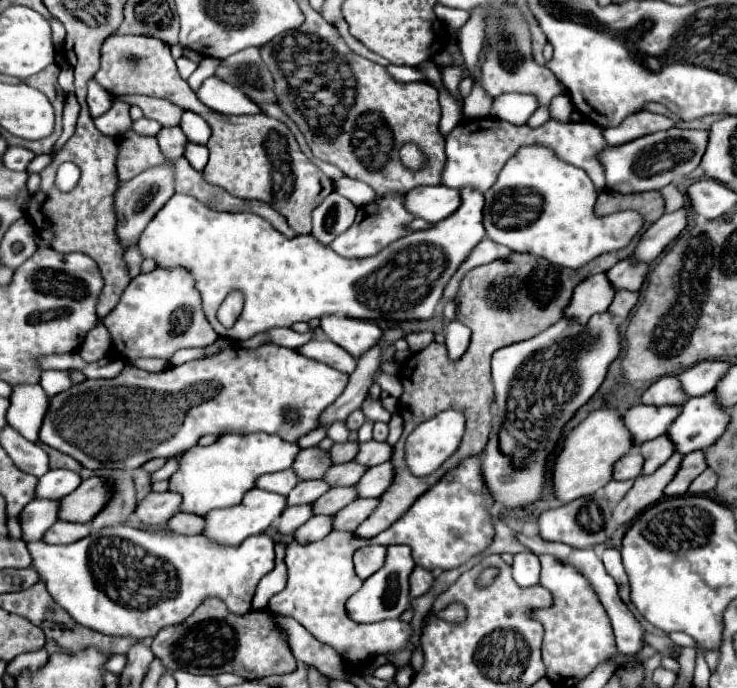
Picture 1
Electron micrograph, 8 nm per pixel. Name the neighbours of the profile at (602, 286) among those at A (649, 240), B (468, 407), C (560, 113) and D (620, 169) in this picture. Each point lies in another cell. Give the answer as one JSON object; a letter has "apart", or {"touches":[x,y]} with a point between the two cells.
{"A":"apart","B":{"touches":[573,291]},"C":"apart","D":"apart"}

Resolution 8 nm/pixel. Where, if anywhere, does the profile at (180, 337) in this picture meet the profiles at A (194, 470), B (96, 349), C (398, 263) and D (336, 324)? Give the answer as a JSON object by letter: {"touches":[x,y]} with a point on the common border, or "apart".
{"A":"apart","B":{"touches":[109,336]},"C":{"touches":[198,291]},"D":"apart"}

